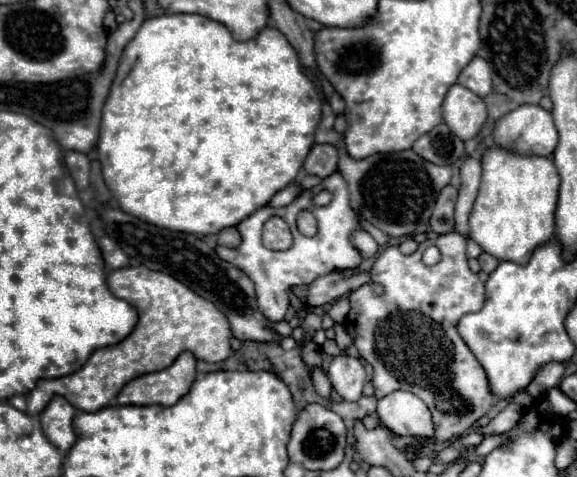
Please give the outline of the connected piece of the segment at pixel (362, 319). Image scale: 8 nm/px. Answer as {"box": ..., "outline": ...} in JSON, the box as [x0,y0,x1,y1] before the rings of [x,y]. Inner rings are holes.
{"box":[344,231,498,443],"outline":[[[452,231],[440,235],[438,239],[428,239],[420,243],[412,255],[402,255],[398,247],[386,247],[372,263],[370,283],[364,283],[350,293],[352,309],[344,321],[344,327],[354,339],[354,345],[358,347],[360,355],[374,367],[374,387],[408,389],[418,395],[432,413],[432,423],[436,425],[436,433],[432,437],[434,443],[444,443],[452,437],[460,437],[498,401],[496,395],[490,391],[484,367],[478,363],[474,353],[468,349],[468,345],[456,331],[456,323],[462,315],[480,311],[484,305],[484,283],[468,267],[464,235]],[[430,245],[436,245],[440,249],[442,259],[436,265],[428,267],[422,263],[422,253]],[[370,283],[382,285],[384,293],[376,295]]]}

